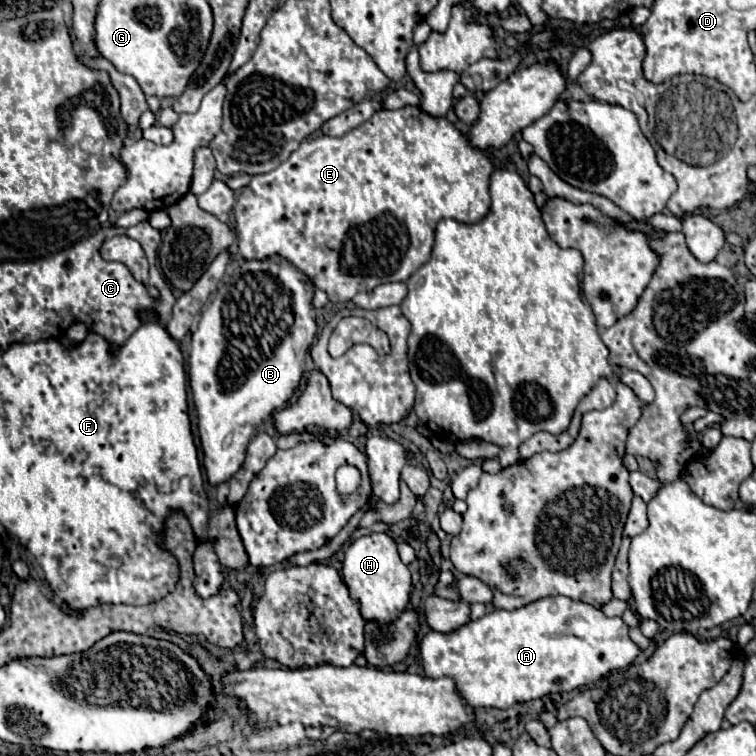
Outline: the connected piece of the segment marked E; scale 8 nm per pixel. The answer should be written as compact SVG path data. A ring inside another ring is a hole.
M411 105L403 107L403 109L397 109L397 111L381 109L369 121L361 123L359 127L345 133L343 137L319 135L315 139L303 141L299 145L299 149L295 153L291 153L291 157L287 161L283 161L283 165L275 167L269 173L261 173L261 175L251 177L251 183L247 187L243 187L239 199L233 207L235 223L239 223L239 229L237 229L239 253L245 259L265 259L265 257L271 257L271 255L281 255L281 257L289 259L297 269L301 269L315 283L317 289L327 291L331 303L345 303L345 301L353 299L357 293L371 291L377 285L393 283L393 281L407 281L407 277L411 277L411 273L415 273L421 265L425 265L429 261L431 249L433 249L435 225L441 219L455 219L455 221L461 221L461 223L481 221L491 209L491 199L489 199L491 173L493 173L491 159L481 149L471 147L469 139L461 131L457 131L455 125L451 121L447 121L445 117L431 117L423 109L411 107ZM449 155L455 155L455 169L453 169L451 163L447 163ZM445 173L451 173L451 177L447 179Z

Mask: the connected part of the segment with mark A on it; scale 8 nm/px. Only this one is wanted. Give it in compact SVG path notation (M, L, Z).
M545 597L515 611L495 609L477 621L469 621L453 633L427 633L419 645L427 677L453 677L459 695L469 707L507 709L549 693L569 693L583 685L597 683L613 669L627 669L639 655L629 637L629 625L621 617L607 617L601 609L569 597Z

